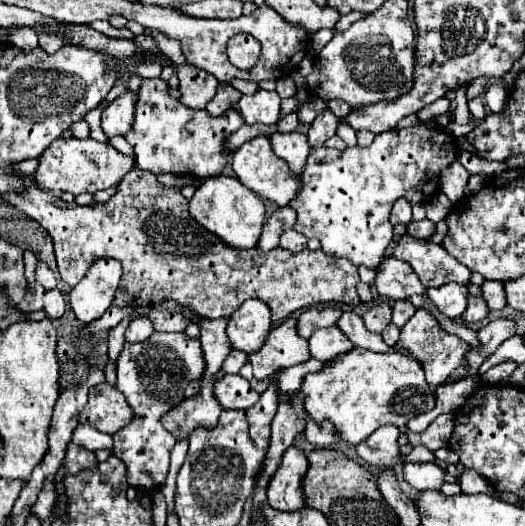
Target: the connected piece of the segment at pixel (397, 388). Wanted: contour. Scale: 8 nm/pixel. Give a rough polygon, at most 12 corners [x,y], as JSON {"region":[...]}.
{"region":[[363,348],[307,374],[349,444],[435,406],[417,360]]}

